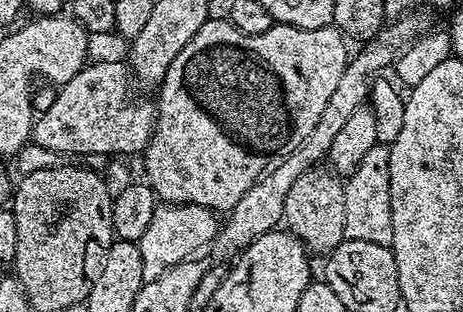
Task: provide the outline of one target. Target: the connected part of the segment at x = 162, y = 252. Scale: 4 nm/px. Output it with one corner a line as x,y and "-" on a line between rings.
161,203
156,206
153,220
148,230
137,242
141,251
142,277
144,281
152,281
163,274
164,270
179,262
190,260
197,252
208,250
215,241
219,230
218,217
214,210
200,205
169,205

